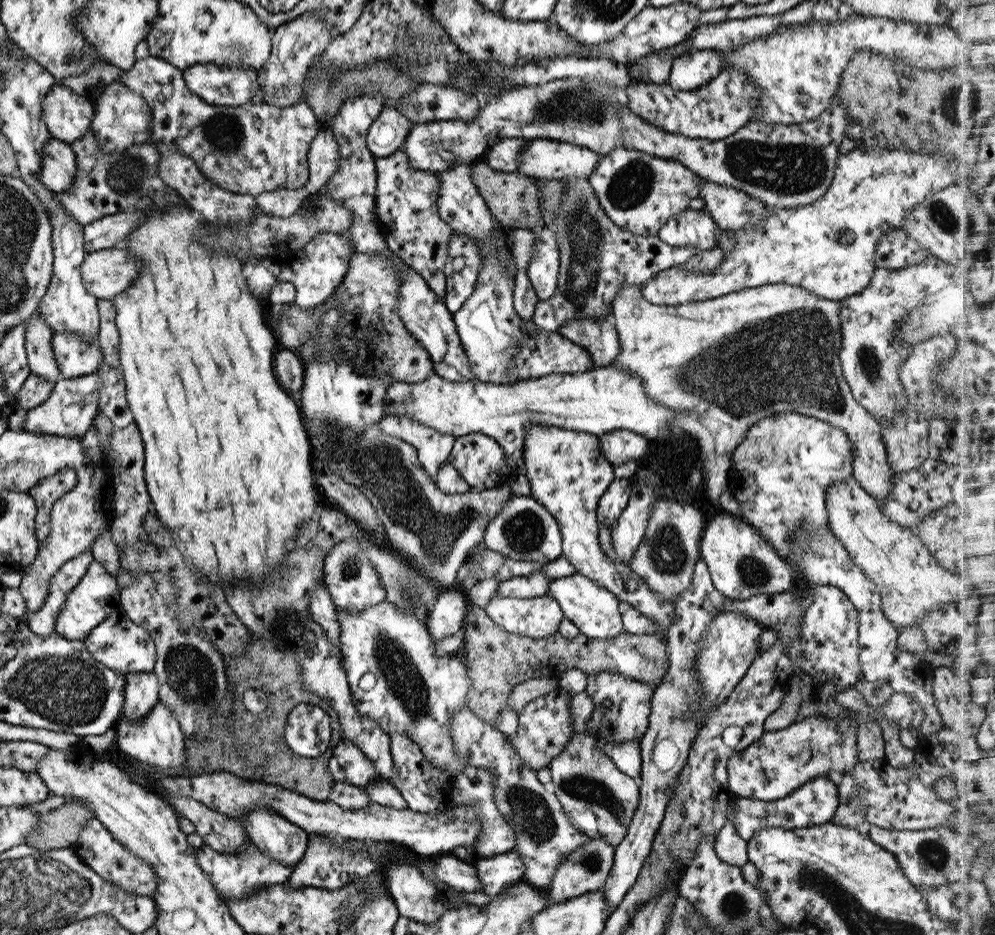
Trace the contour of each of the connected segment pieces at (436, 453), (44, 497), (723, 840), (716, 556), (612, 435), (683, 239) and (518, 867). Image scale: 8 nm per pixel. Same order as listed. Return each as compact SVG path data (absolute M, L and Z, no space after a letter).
M396 414L384 415L376 424L383 434L400 438L415 448L419 464L426 475L434 480L438 466L446 462L453 446L452 434L437 432L434 428Z
M62 468L54 475L41 478L26 491L35 501L34 529L37 542L41 543L48 537L51 505L56 504L58 498L69 492L75 485L76 474L74 471Z
M732 806L726 811L726 823L714 836L713 852L719 861L731 866L741 867L746 864L746 841L743 840L734 829L732 823Z
M719 513L705 517L698 544L700 559L705 563L713 587L729 600L747 600L757 595L785 592L791 587L792 571L762 538L740 517Z
M611 430L598 436L600 453L613 466L645 456L649 440L630 430Z
M685 209L663 223L656 236L671 247L691 247L696 250L712 250L716 246L713 235L716 224L703 209Z
M509 849L505 854L473 861L480 892L493 897L501 888L523 880L524 866L517 853L515 849Z

